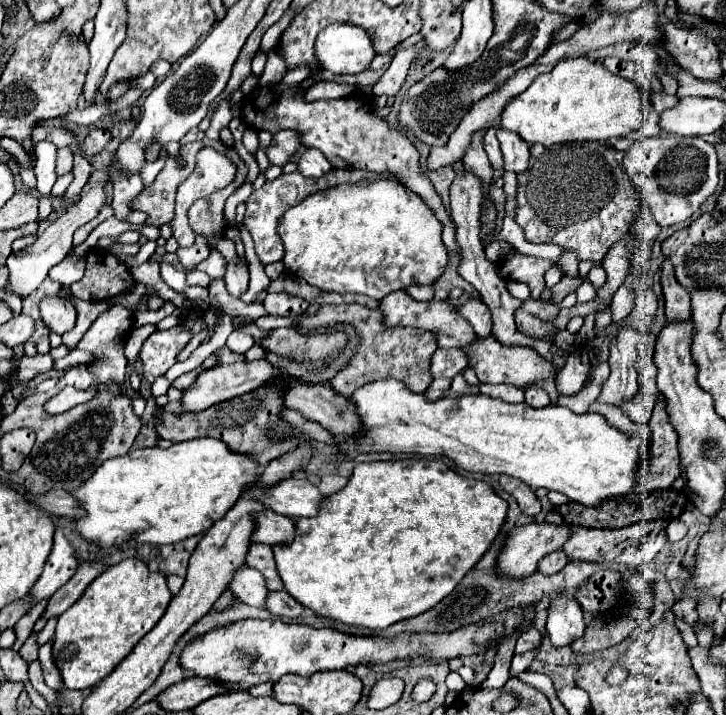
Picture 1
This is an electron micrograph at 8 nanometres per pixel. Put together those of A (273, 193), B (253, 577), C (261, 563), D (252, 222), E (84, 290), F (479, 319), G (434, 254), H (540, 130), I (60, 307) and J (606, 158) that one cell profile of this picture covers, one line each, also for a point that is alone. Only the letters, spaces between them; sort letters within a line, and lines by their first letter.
A D
B
C
E
F
G
H
I
J

